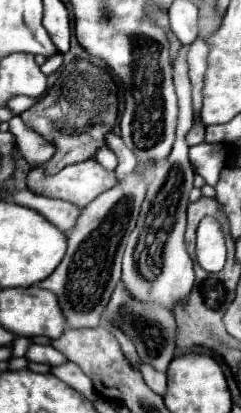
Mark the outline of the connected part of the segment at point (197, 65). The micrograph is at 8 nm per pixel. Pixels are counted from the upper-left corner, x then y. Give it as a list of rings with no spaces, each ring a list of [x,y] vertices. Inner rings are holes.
[[[197,36],[187,54],[189,78],[193,82],[193,112],[195,114],[199,114],[201,102],[203,102],[203,80],[207,72],[207,56],[209,56],[209,48],[207,48],[205,38]]]

